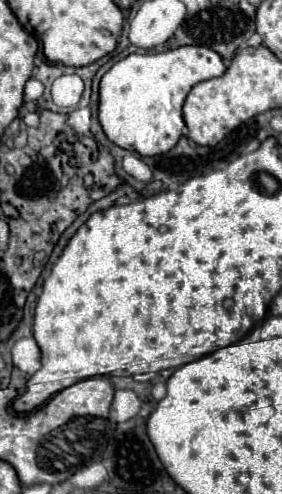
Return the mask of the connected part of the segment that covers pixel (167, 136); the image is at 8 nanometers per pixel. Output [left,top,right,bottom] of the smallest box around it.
[99,47,227,157]

